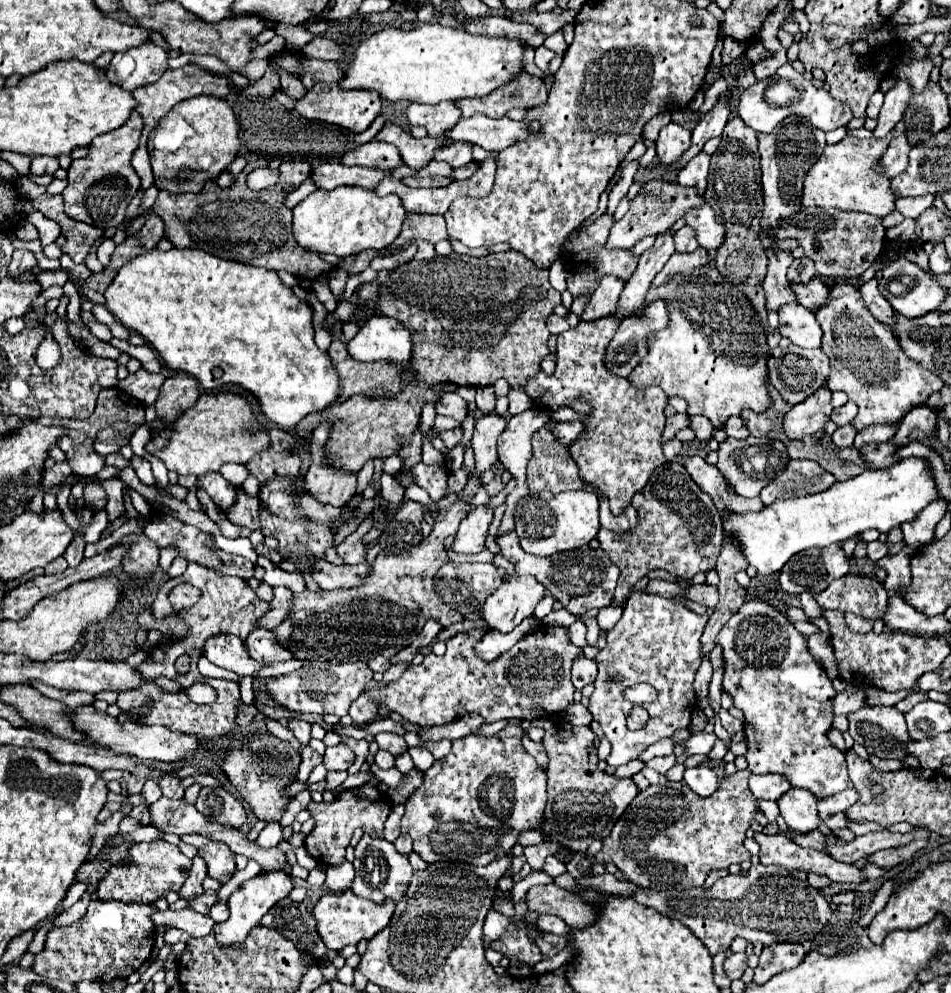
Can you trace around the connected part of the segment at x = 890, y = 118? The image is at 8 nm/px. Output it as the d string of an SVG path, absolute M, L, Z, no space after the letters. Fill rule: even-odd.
M899 80L895 84L895 88L891 88L885 94L885 102L883 102L883 108L879 112L877 126L873 130L875 138L889 136L889 132L895 128L895 124L901 120L901 116L905 112L909 96L911 96L911 88L909 88L909 84L905 80Z

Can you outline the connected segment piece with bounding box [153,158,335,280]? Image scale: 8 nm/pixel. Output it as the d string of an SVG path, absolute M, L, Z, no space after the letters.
M287 160L279 168L279 182L269 190L253 192L247 188L247 174L261 166L261 162L249 162L239 178L229 186L221 188L215 180L209 180L205 188L197 194L171 194L159 192L155 212L165 222L165 236L177 248L203 248L205 252L235 260L249 266L261 266L275 272L289 272L301 280L317 280L323 274L329 274L335 266L323 260L317 252L303 250L293 236L293 210L285 206L287 192L283 184L301 184L311 176L311 166L303 160Z

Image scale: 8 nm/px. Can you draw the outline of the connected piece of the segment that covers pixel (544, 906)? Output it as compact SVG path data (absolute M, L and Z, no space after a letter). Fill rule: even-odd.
M555 884L533 886L525 896L525 904L529 912L535 914L555 914L567 922L569 928L585 928L585 924L593 922L593 908L585 904L585 900L577 900L573 892L565 892L563 888L555 888Z

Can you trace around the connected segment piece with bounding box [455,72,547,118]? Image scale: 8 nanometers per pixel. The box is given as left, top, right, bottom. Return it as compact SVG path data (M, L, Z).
M521 72L509 84L491 92L489 96L479 98L461 98L455 106L463 112L465 118L473 114L485 114L491 118L505 116L511 108L535 108L545 104L547 88L545 82L529 72Z

